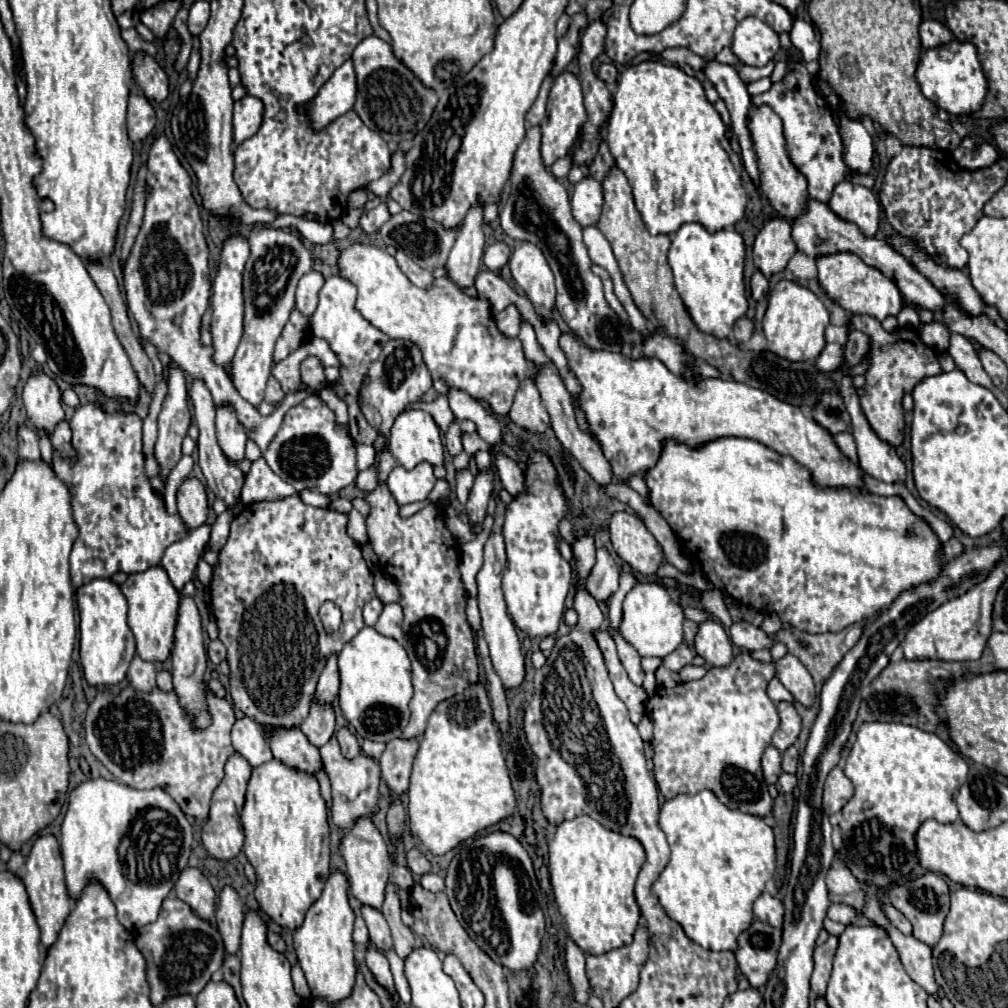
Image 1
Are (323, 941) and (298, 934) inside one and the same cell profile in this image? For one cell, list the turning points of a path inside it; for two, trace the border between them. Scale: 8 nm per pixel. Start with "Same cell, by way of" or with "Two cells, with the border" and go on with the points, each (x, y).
Same cell, by way of (313, 935)

